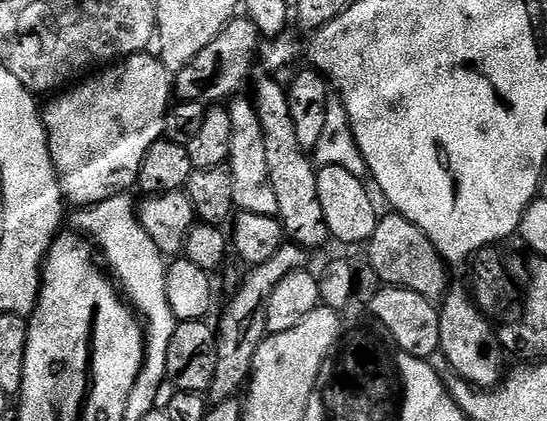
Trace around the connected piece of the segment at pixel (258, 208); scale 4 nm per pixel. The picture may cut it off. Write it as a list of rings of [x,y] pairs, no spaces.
[[[233,98],[227,104],[232,136],[226,166],[234,181],[234,201],[240,211],[278,216],[278,197],[274,197],[274,189],[270,185],[266,169],[266,141],[262,141],[262,125],[258,121],[255,102],[251,98],[244,98]]]

